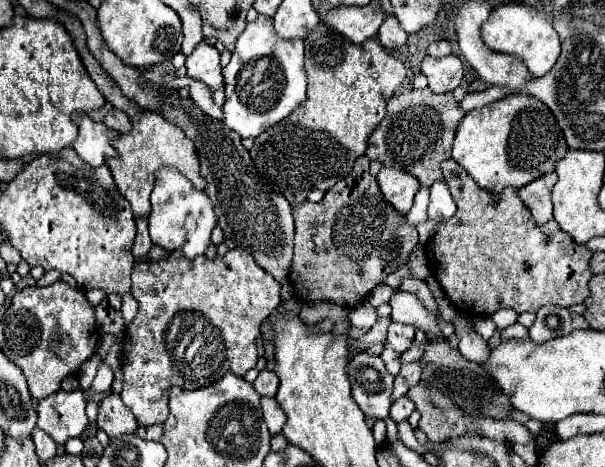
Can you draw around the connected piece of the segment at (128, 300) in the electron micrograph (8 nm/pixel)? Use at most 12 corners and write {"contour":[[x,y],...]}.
{"contour":[[123,295],[121,315],[125,325],[137,315],[137,299]]}

